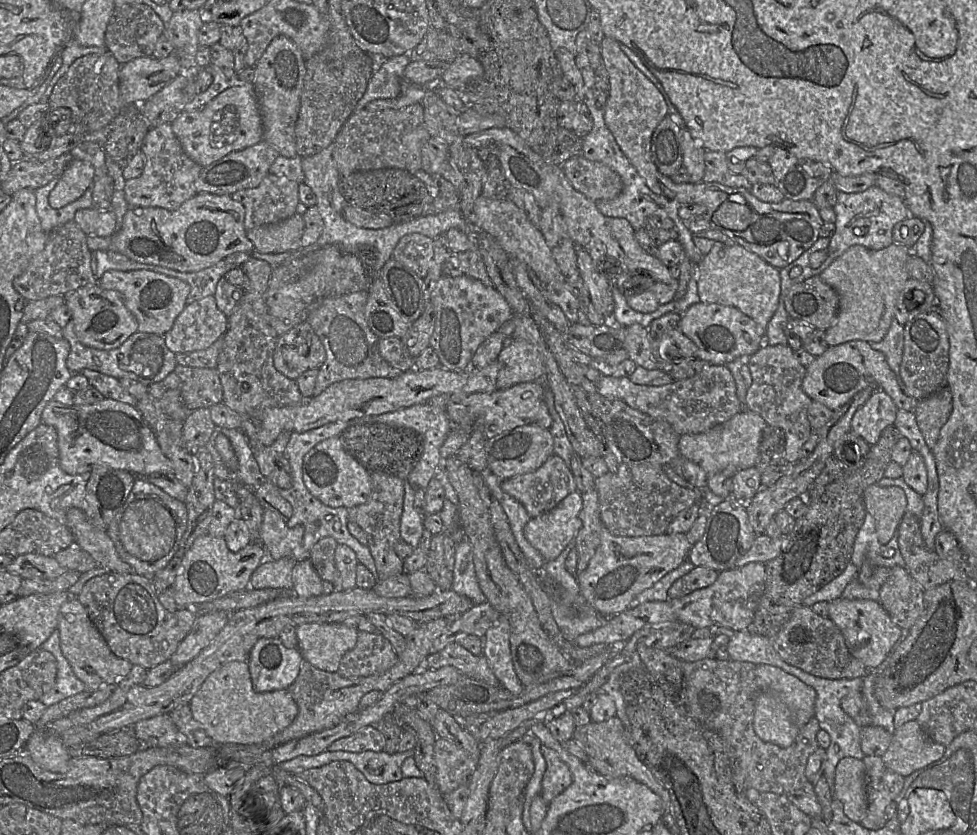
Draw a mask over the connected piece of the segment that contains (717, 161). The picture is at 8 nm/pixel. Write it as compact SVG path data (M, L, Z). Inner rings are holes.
M705 151L704 162L704 182L717 182L728 187L746 188L750 190L752 185L745 176L742 174L734 174L729 170L726 153L718 151Z

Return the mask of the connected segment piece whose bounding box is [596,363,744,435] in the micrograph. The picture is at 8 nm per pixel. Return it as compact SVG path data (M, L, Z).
M596 365L602 371L602 377L598 382L598 392L609 399L620 399L630 407L653 417L666 420L681 435L699 433L721 424L744 408L737 397L736 383L731 371L726 365L706 365L693 377L683 380L674 380L670 384L661 386L639 385L633 383L629 377L613 377L603 373L603 367Z

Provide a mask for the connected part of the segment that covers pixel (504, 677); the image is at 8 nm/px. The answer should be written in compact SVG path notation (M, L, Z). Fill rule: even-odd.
M502 616L484 636L483 656L488 659L491 669L500 685L509 692L520 695L524 691L513 667L510 649L511 624L508 616Z

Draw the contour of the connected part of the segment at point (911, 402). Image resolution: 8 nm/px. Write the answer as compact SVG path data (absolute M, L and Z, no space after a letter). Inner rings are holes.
M851 340L828 347L806 367L806 374L802 381L803 391L812 400L824 404L832 411L846 404L856 393L867 387L876 387L876 390L886 392L897 409L915 412L918 400L901 389L898 378L889 367L885 355L879 350L874 350L864 340Z

